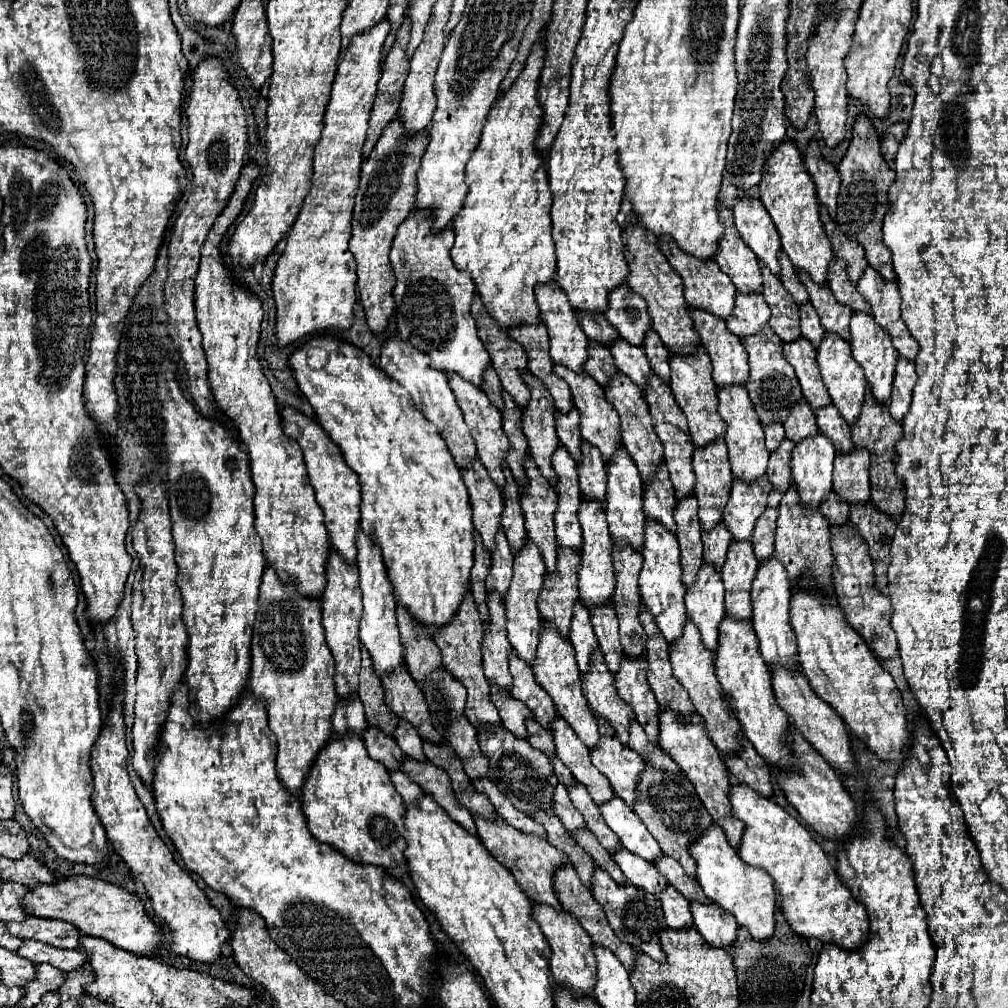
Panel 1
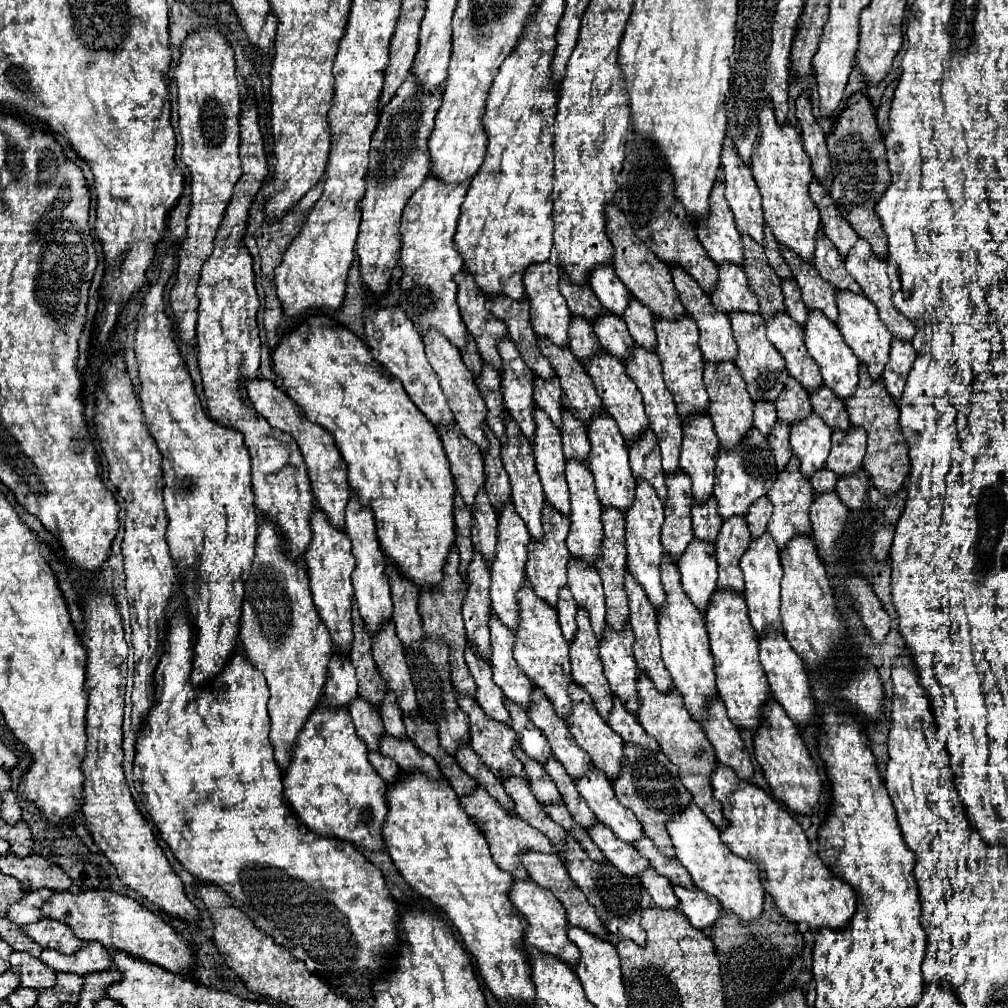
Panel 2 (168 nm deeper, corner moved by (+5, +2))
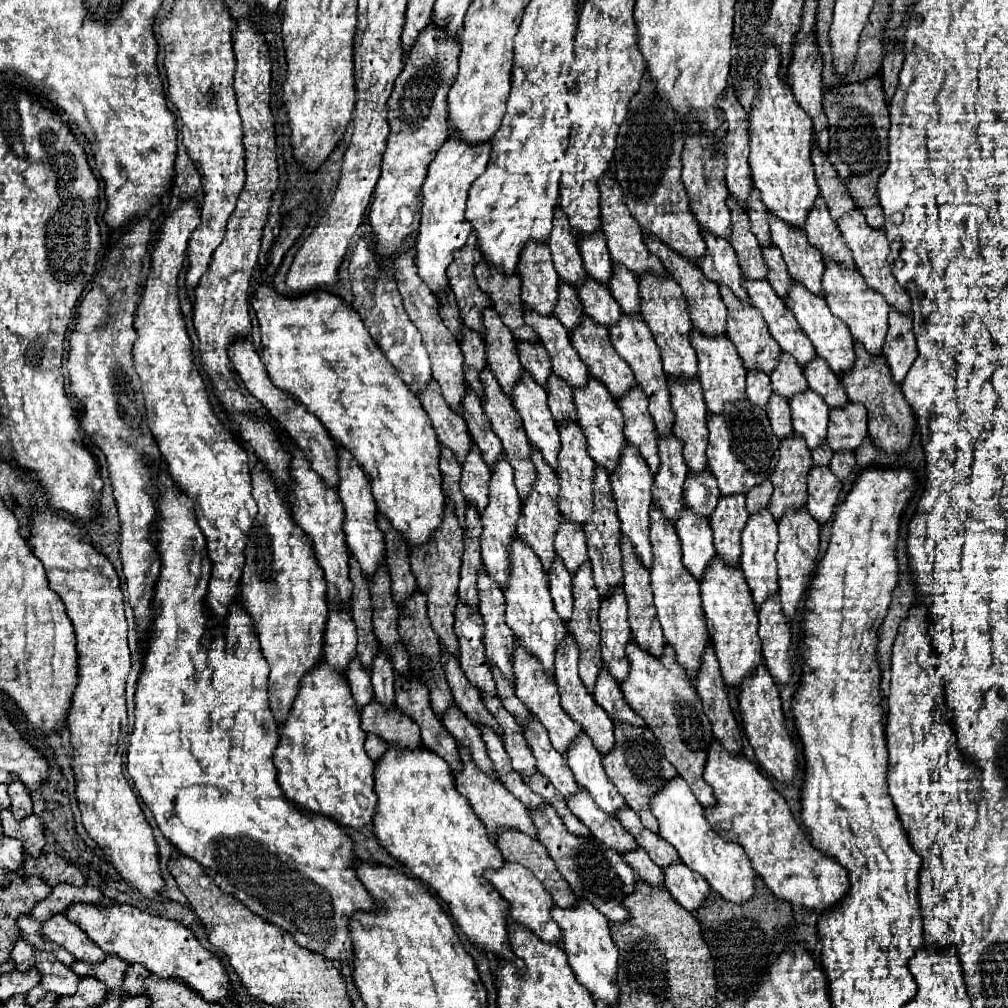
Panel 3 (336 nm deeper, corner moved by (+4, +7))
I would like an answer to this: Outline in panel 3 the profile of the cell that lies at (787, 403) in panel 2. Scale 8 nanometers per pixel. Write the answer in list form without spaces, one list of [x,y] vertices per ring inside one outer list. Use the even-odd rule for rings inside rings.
[[[781,353],[779,363],[771,373],[771,385],[773,391],[785,399],[791,399],[791,395],[807,389],[807,379],[803,375],[803,369],[793,359],[793,355]]]

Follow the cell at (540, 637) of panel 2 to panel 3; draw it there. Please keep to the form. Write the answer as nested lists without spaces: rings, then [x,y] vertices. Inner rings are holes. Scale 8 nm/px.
[[[521,539],[511,541],[511,551],[509,551],[509,579],[505,583],[505,601],[507,601],[507,625],[513,629],[515,637],[521,641],[521,645],[537,655],[537,659],[543,663],[545,671],[553,675],[553,659],[555,659],[555,649],[565,637],[565,621],[557,615],[549,587],[547,587],[547,575],[541,567],[541,561],[537,555],[533,555],[533,549],[527,543],[521,543]]]

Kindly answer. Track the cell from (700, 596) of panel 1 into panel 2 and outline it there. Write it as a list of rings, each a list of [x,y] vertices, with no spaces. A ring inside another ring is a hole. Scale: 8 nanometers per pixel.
[[[692,540],[684,556],[678,560],[678,570],[682,576],[682,588],[694,606],[704,614],[712,594],[716,592],[716,558],[714,546]]]

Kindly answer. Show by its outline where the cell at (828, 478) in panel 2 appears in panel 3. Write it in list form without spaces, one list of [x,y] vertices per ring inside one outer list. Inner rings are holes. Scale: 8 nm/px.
[[[821,443],[821,447],[815,447],[811,451],[811,457],[813,457],[813,463],[827,465],[831,461],[831,457],[833,457],[833,451],[831,451],[831,447],[827,443]]]

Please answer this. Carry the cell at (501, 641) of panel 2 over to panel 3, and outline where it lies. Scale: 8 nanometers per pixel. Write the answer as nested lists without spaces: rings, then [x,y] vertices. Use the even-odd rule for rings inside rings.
[[[481,567],[477,577],[477,593],[479,593],[479,613],[485,623],[485,649],[487,649],[487,661],[497,665],[501,673],[513,681],[513,641],[515,635],[505,623],[505,599],[503,591],[489,577],[485,567]]]

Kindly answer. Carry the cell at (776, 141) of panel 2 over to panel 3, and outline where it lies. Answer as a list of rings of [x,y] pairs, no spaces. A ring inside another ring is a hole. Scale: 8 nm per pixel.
[[[767,47],[763,67],[759,71],[759,89],[749,113],[749,167],[753,183],[761,191],[761,201],[767,209],[791,225],[803,227],[807,213],[819,195],[811,165],[813,123],[801,105],[795,103],[789,83],[779,77],[779,65],[781,51],[777,51],[777,47]]]

